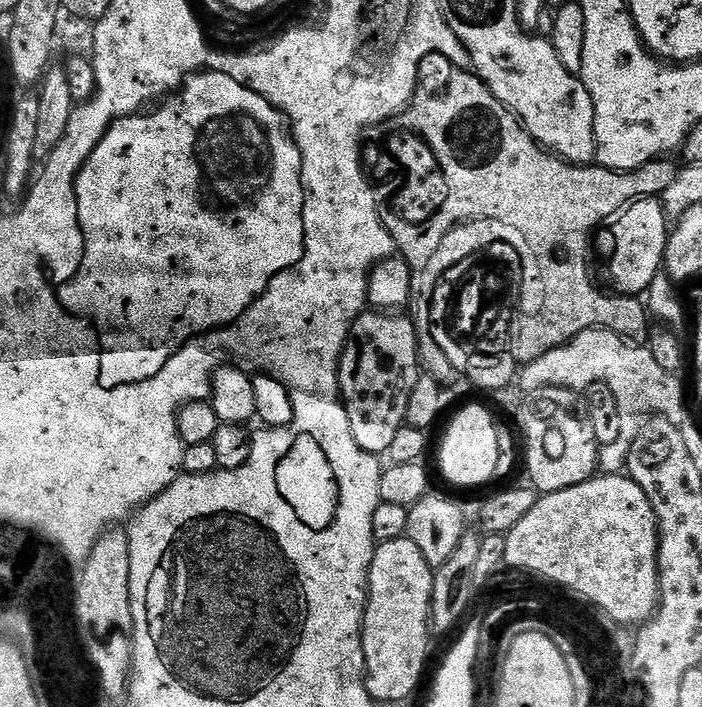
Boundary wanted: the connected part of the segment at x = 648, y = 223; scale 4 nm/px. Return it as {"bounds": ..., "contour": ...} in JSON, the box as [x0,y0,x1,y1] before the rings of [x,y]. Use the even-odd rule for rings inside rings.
{"bounds":[608,198,670,297],"contour":[[[656,198],[636,200],[611,221],[608,232],[608,276],[621,296],[639,297],[664,267],[664,251],[670,233],[670,218]]]}

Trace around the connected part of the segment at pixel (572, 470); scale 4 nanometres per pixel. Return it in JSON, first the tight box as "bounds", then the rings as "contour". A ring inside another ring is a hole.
{"bounds":[516,395,598,494],"contour":[[[521,395],[516,408],[516,428],[524,439],[524,468],[531,487],[540,494],[578,486],[591,480],[598,468],[598,445],[591,431],[548,396],[551,395]]]}

